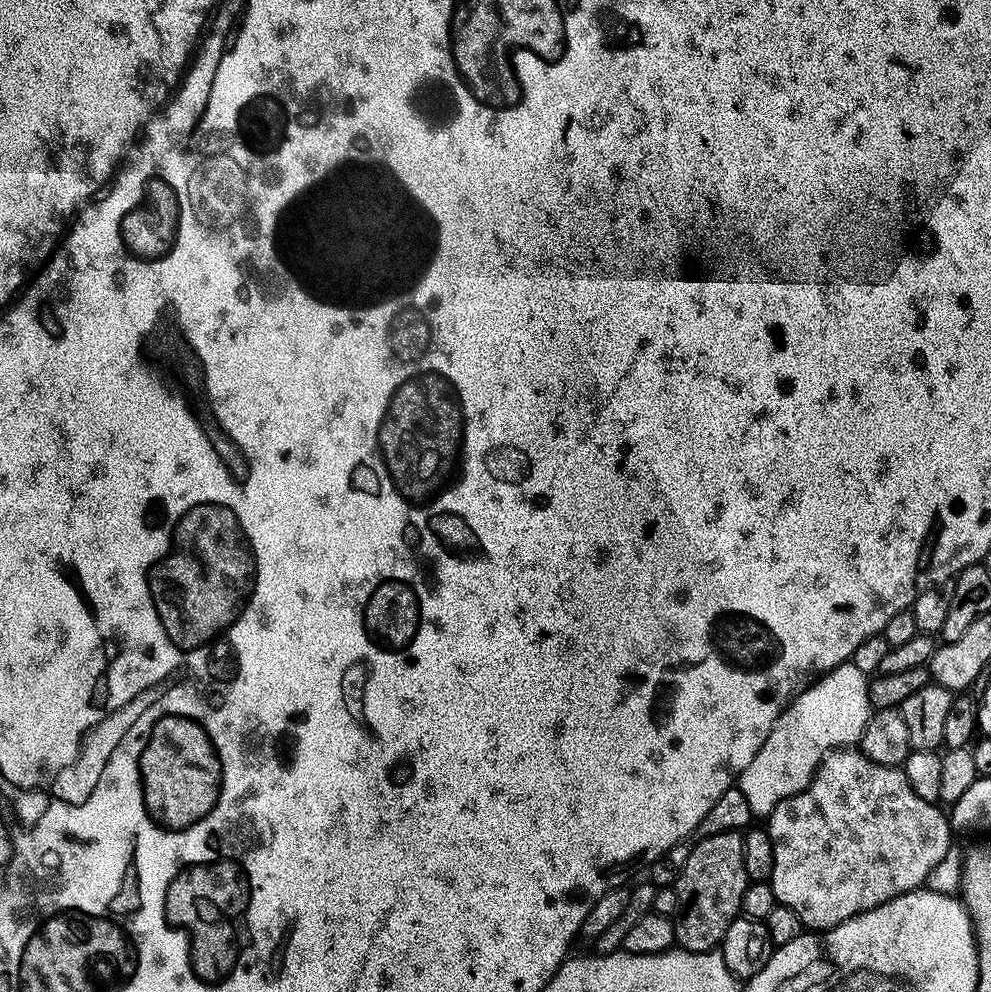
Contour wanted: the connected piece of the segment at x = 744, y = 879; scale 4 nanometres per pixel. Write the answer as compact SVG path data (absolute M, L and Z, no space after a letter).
M723 832L701 836L688 849L684 865L676 873L678 910L674 917L676 944L685 952L711 952L724 940L730 922L741 915L742 894L749 886L744 857L744 836Z

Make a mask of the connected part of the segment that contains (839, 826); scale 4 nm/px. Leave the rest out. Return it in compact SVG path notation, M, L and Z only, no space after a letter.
M855 747L829 752L816 768L808 788L778 802L766 817L766 831L773 844L770 883L776 903L794 910L805 929L827 930L896 896L917 891L954 844L949 817L938 809L936 804L914 794L903 767L880 765Z

